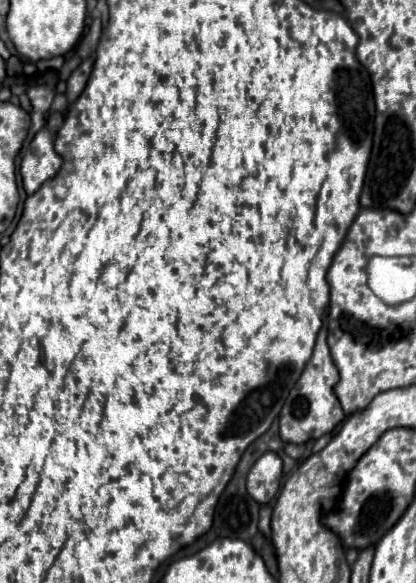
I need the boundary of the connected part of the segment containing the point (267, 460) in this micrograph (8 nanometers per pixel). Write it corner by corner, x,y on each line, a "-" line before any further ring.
263,454
247,474
247,492
259,502
269,504
281,486
281,460
277,454

